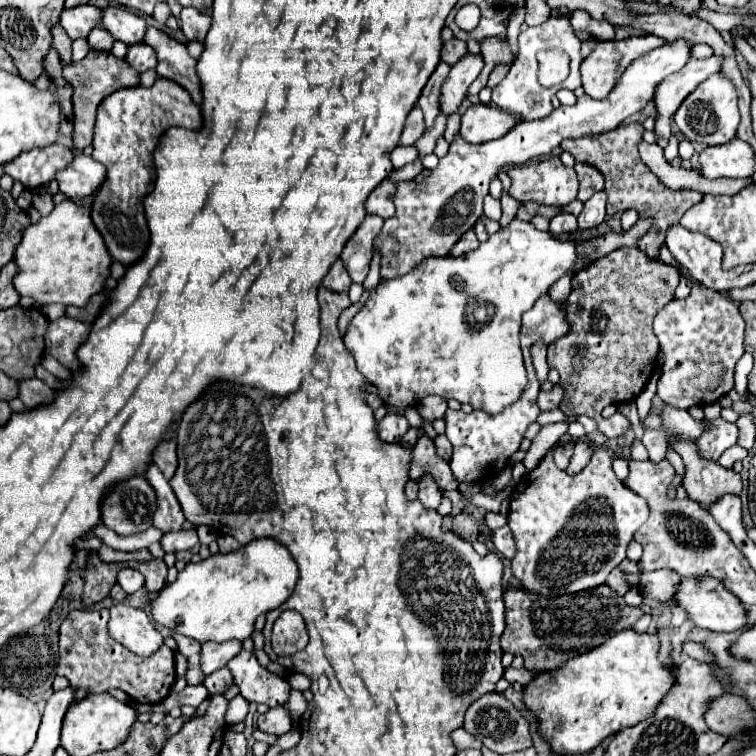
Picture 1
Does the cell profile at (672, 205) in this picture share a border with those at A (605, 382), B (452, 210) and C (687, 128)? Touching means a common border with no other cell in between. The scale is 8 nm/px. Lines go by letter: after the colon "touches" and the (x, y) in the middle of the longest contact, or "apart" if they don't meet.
A: touches (646, 253)
B: touches (590, 135)
C: apart

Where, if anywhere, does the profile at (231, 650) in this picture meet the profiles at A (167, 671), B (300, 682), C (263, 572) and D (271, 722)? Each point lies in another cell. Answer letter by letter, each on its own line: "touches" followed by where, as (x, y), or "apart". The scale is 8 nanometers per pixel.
A: apart
B: apart
C: touches (222, 642)
D: apart

